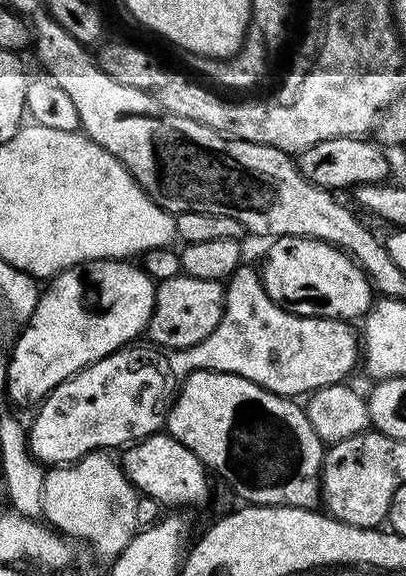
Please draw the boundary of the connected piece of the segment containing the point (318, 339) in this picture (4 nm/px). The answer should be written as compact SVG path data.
M247 264L240 265L239 269L231 275L225 286L223 295L223 315L217 324L217 328L213 328L213 332L209 336L205 336L205 340L201 340L201 344L190 346L189 348L181 348L180 350L168 350L164 347L154 344L146 344L147 346L139 346L140 344L128 344L122 346L120 350L114 350L109 356L105 356L101 360L97 360L93 364L89 364L83 370L79 370L72 376L66 378L61 384L57 384L51 389L50 394L38 403L37 409L34 411L35 419L29 422L29 447L32 457L40 464L46 464L48 467L54 468L64 464L70 464L86 459L94 450L103 450L106 446L127 446L130 442L134 444L142 443L143 439L158 435L160 431L167 425L167 411L171 409L171 405L175 402L175 397L179 395L179 389L183 387L183 381L187 379L193 372L198 370L212 370L213 372L225 372L226 374L240 374L245 380L253 380L253 384L263 386L267 390L272 390L274 394L281 394L285 398L294 399L295 394L306 396L312 390L317 388L325 388L332 386L338 382L346 383L347 378L355 370L361 362L361 338L350 321L340 320L338 318L302 318L299 314L293 314L290 310L282 307L277 302L272 302L271 298L265 292L263 287L263 279L258 269L250 270Z

